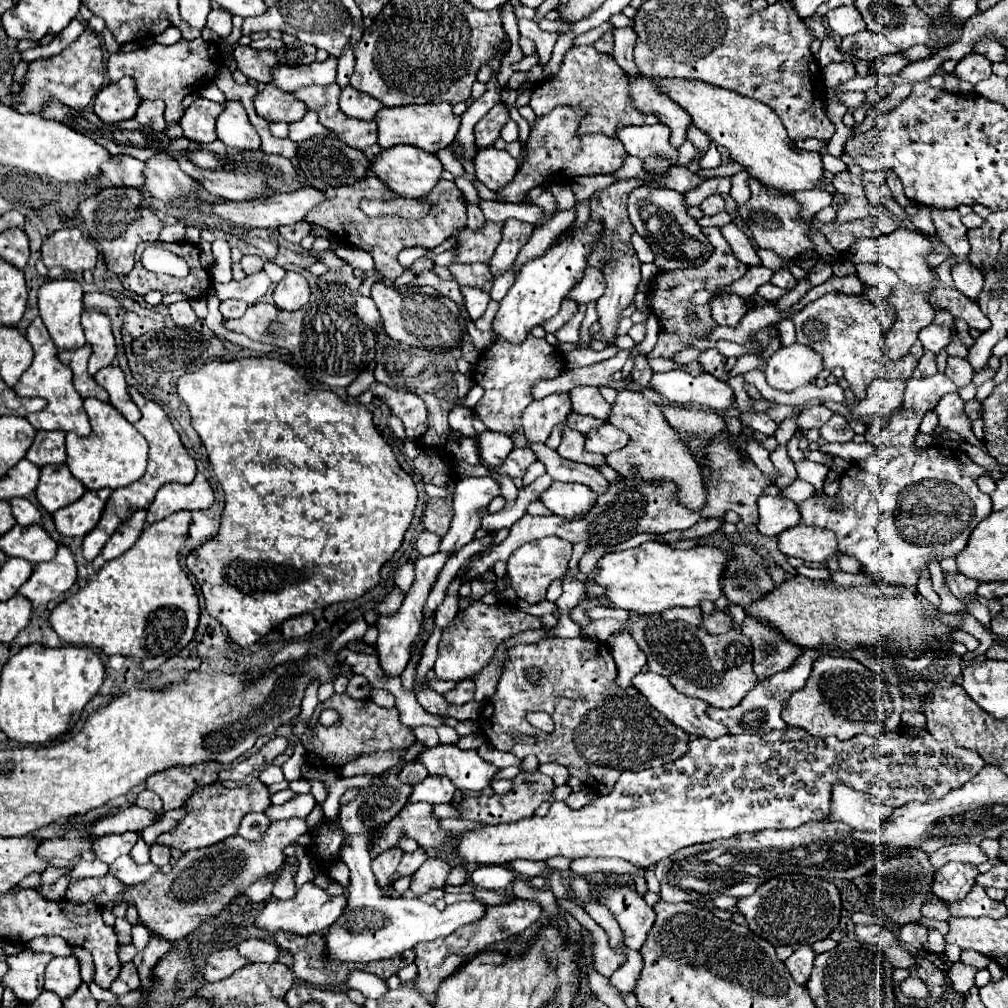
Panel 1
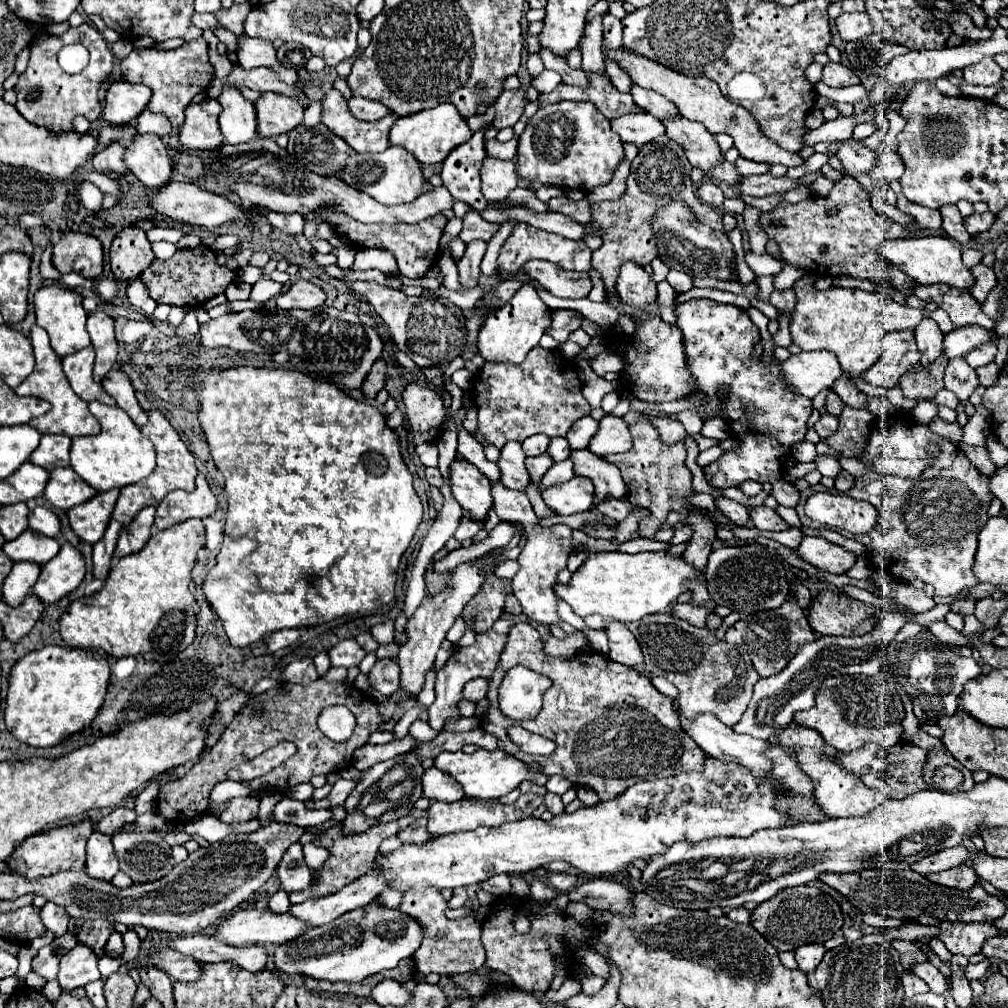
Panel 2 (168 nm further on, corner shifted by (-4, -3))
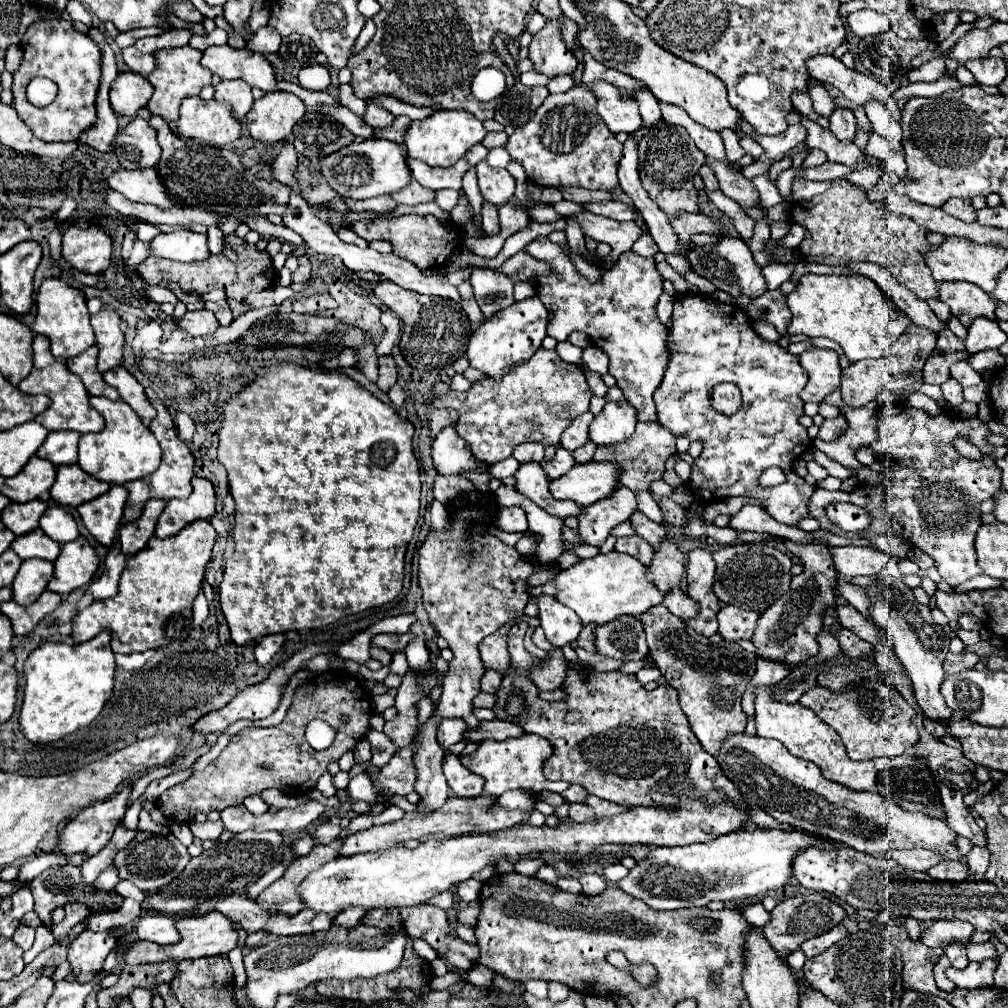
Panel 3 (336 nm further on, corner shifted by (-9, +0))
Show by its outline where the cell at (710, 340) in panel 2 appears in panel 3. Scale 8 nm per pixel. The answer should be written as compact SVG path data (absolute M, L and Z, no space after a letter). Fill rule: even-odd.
M686 295L675 300L673 316L671 316L671 336L669 336L671 360L665 372L661 386L655 390L657 418L659 424L669 428L675 436L689 436L691 440L703 442L703 452L693 464L693 474L689 480L689 490L705 500L723 500L729 496L753 496L765 504L765 510L783 524L797 524L801 518L809 516L807 502L813 494L813 486L807 484L793 472L793 460L797 460L803 452L811 448L811 438L807 436L807 428L801 426L799 418L803 416L803 400L799 392L807 384L807 374L799 364L799 356L791 356L779 344L769 342L755 334L751 318L739 308L731 304L721 304L717 300L706 300L701 295ZM733 382L739 386L743 396L743 406L737 414L725 416L713 410L709 404L709 390L715 384ZM779 466L787 474L787 482L775 488L761 488L759 476L763 470Z

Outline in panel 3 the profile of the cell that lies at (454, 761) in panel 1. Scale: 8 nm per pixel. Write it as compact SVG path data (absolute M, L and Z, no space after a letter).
M523 734L519 738L511 738L511 740L503 740L503 742L495 742L495 740L485 740L479 744L479 748L473 754L467 756L459 756L461 764L465 768L469 768L473 774L479 774L485 780L485 794L487 796L501 796L507 790L513 788L521 788L533 794L539 794L543 790L551 790L551 792L563 792L569 784L567 782L549 782L543 772L543 760L545 756L551 754L551 744L547 744L547 740L543 740L541 736L535 734Z

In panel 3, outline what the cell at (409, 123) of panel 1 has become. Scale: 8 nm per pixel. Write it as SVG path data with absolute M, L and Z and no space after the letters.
M439 110L433 112L431 116L427 116L425 120L415 120L411 122L411 126L405 132L405 148L409 158L413 160L421 160L429 166L451 166L455 164L459 158L463 158L463 154L477 142L483 140L483 136L487 134L487 130L483 128L483 124L479 120L475 120L475 116L471 116L469 112L459 112L459 110Z

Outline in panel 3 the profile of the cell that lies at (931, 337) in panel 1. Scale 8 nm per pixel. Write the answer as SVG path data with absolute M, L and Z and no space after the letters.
M977 318L967 330L965 350L973 354L973 352L987 350L987 348L999 348L1005 340L1007 340L1007 334L999 328L995 320Z

